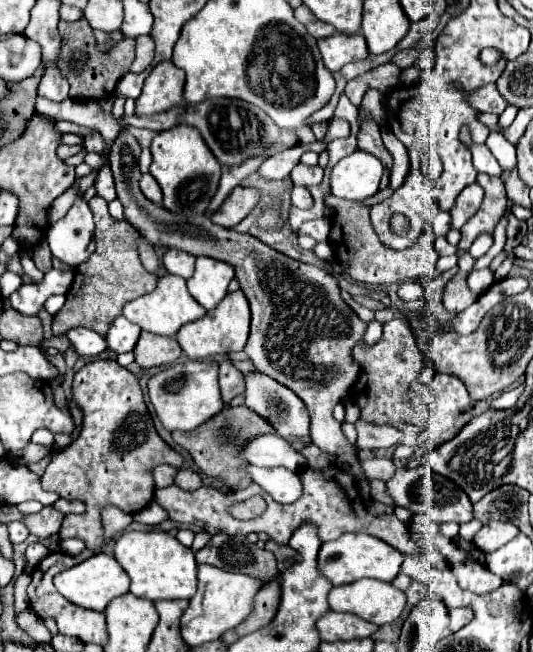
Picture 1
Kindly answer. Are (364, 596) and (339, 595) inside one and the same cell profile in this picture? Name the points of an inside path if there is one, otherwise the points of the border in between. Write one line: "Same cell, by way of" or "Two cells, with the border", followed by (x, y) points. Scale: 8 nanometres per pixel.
Same cell, by way of (352, 595)

